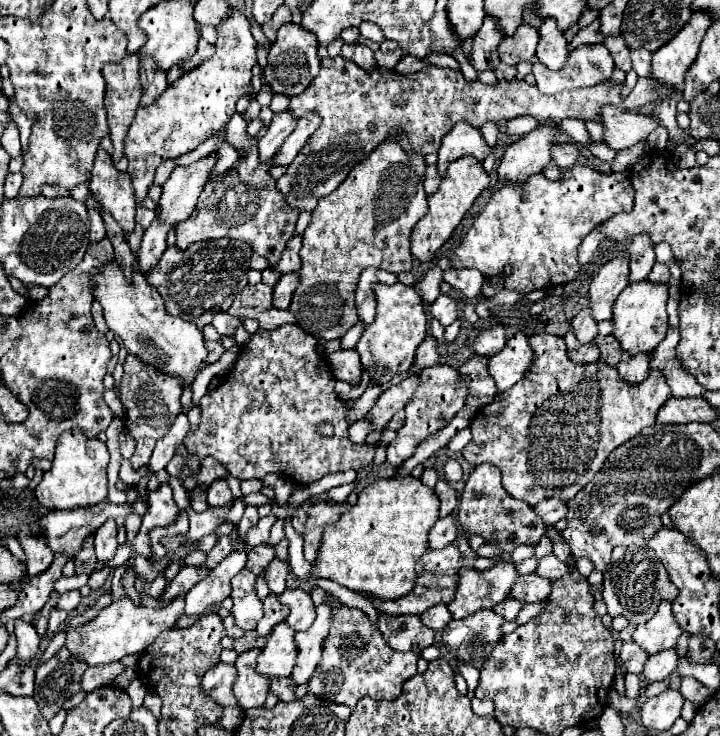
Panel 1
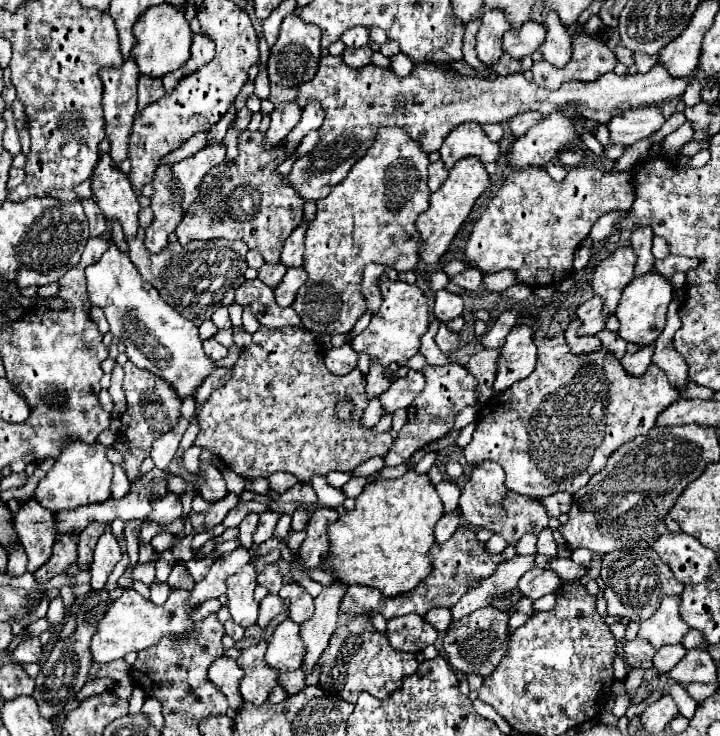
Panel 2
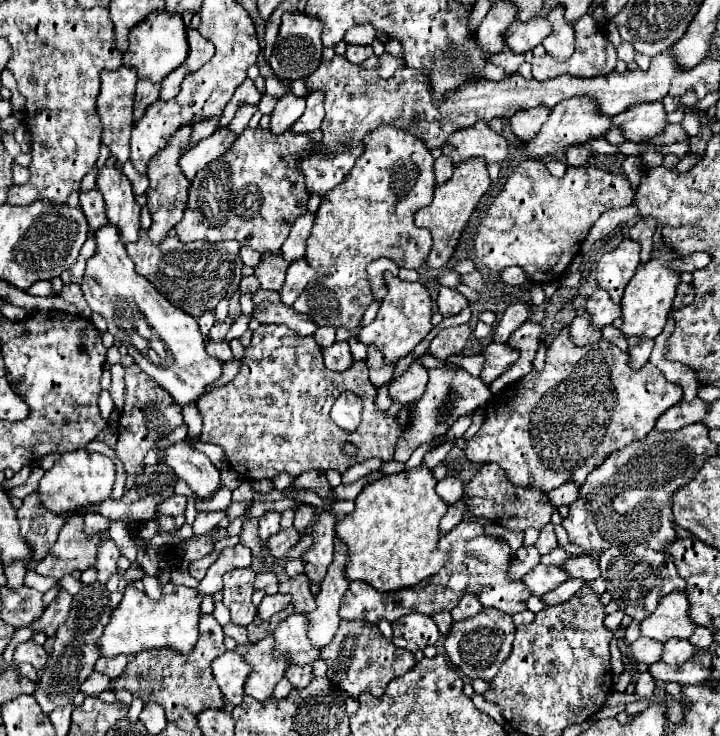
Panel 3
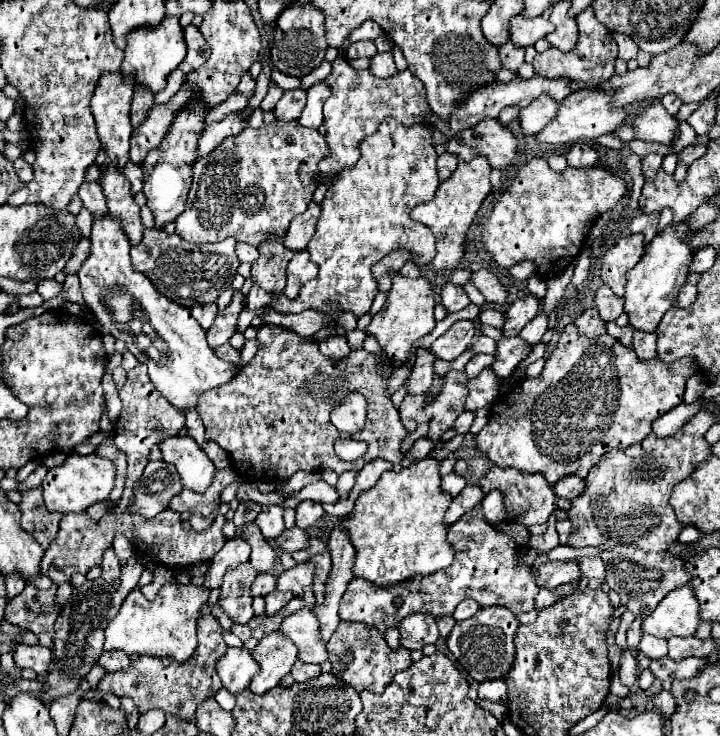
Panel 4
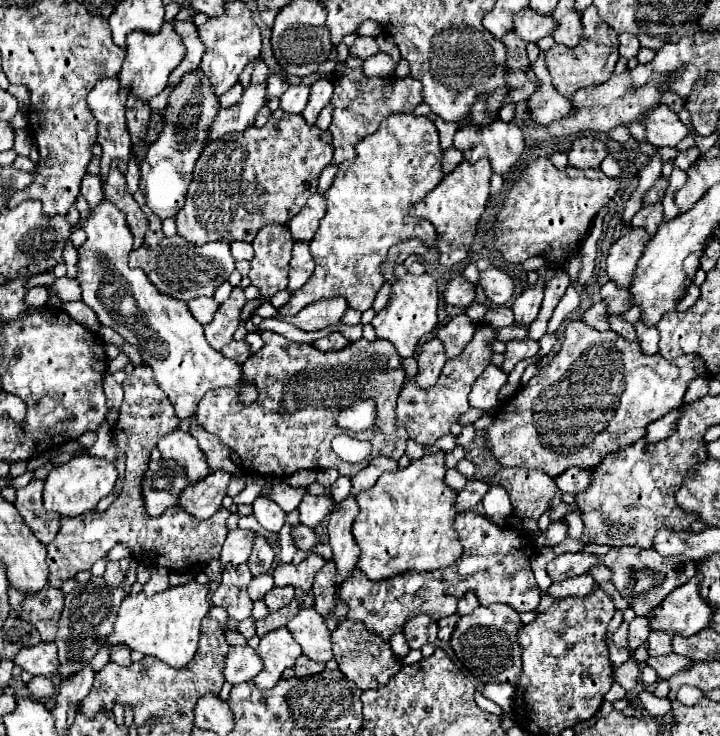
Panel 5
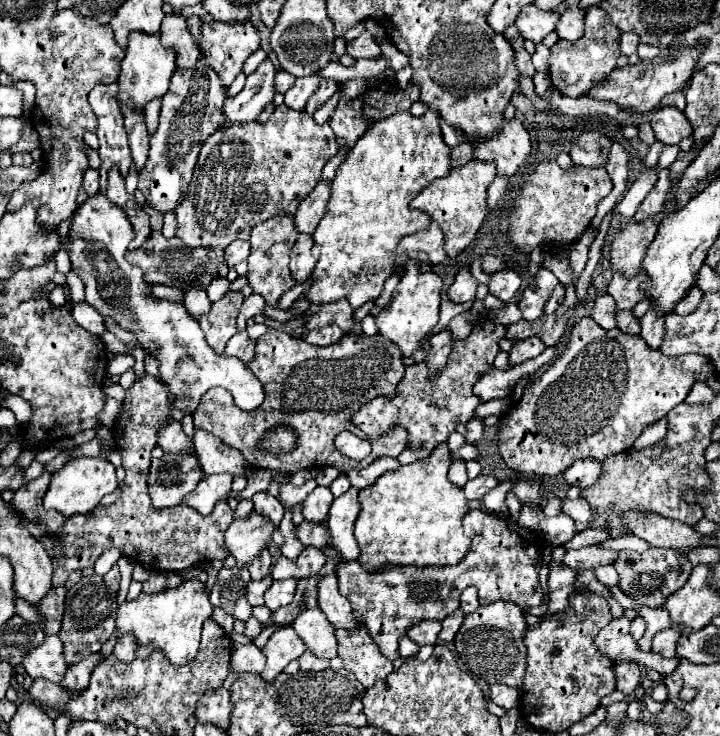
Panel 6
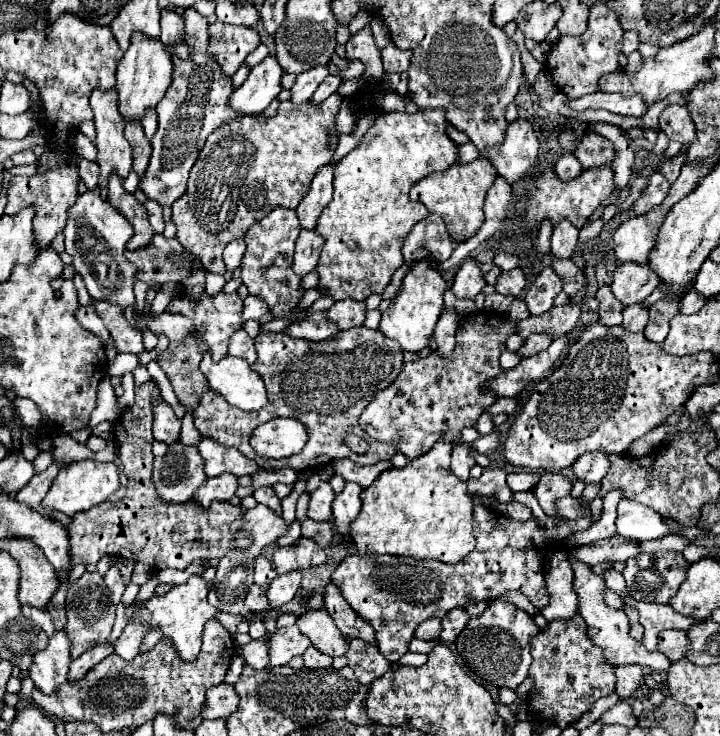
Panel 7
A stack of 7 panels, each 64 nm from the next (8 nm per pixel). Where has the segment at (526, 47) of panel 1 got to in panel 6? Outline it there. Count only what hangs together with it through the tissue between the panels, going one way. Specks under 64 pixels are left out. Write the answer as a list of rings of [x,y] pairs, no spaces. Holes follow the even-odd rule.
[[[530,4],[528,8],[522,8],[522,12],[516,18],[516,28],[518,32],[532,42],[542,42],[546,34],[554,32],[558,24],[558,14],[556,12],[540,12],[540,8],[536,8],[534,4]]]

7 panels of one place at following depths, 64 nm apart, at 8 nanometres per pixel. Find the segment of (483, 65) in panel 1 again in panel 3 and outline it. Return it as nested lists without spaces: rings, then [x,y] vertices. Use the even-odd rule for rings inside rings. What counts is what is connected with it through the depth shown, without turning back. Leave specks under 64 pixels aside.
[[[492,4],[486,18],[482,20],[476,42],[488,54],[498,54],[504,50],[504,32],[516,20],[516,8],[512,4]]]

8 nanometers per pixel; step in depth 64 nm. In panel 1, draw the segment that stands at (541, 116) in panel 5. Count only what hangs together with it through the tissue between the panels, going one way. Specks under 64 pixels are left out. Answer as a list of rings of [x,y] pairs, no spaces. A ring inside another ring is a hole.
[[[522,116],[520,118],[512,118],[512,120],[506,122],[506,134],[520,138],[520,136],[532,132],[536,126],[538,126],[536,120],[528,120],[528,116],[524,116],[524,118]]]

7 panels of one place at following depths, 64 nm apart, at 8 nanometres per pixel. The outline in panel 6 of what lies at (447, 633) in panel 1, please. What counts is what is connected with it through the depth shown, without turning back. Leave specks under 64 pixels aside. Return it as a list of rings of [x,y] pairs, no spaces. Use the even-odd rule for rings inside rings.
[[[504,600],[480,606],[476,612],[466,614],[464,622],[454,636],[454,646],[458,652],[460,664],[486,684],[506,684],[512,688],[520,688],[524,680],[526,668],[526,648],[522,644],[522,636],[528,624],[524,620],[524,612],[516,608],[516,604],[508,604]]]

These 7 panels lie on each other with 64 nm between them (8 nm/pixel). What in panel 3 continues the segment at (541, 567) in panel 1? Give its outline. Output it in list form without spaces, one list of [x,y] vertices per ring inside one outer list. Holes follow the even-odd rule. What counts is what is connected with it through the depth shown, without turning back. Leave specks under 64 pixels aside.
[[[580,556],[580,558],[568,558],[562,566],[564,572],[568,572],[570,578],[582,578],[584,582],[592,582],[600,576],[598,562],[592,560],[590,556]]]

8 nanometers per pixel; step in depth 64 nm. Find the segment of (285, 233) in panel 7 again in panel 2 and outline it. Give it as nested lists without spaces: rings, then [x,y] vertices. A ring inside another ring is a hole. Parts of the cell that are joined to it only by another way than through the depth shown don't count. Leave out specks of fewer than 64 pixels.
[[[264,264],[260,270],[258,270],[258,278],[268,284],[270,288],[276,288],[282,280],[282,276],[286,274],[286,268],[282,264]]]

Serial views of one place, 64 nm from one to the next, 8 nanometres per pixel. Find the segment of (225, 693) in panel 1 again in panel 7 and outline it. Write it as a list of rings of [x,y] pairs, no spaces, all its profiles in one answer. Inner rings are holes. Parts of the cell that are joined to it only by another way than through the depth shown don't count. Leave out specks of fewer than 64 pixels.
[[[256,640],[246,646],[238,646],[238,656],[244,660],[244,664],[256,670],[264,670],[268,664],[268,646],[264,640]]]

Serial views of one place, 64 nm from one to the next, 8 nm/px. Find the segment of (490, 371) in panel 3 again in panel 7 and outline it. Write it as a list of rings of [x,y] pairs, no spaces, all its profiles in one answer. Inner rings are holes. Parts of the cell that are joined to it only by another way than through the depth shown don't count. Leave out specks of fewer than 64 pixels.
[[[532,334],[532,336],[528,336],[528,338],[526,338],[526,342],[522,344],[522,348],[520,348],[520,350],[516,350],[516,354],[518,354],[520,358],[534,356],[534,354],[538,354],[538,352],[546,350],[546,348],[550,346],[550,342],[552,342],[552,338],[550,338],[550,336],[546,336],[546,334]]]

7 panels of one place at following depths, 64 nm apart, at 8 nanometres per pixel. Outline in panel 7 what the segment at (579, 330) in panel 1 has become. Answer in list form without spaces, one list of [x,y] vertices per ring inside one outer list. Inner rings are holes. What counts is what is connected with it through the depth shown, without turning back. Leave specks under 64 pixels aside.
[[[620,264],[614,270],[610,290],[622,302],[622,306],[632,306],[650,296],[650,292],[660,284],[658,276],[648,264]]]

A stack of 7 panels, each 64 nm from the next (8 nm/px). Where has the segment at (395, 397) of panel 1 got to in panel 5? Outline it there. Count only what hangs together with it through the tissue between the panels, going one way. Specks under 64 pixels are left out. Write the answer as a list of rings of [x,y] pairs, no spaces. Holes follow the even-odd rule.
[[[438,338],[426,340],[422,344],[422,350],[416,360],[418,360],[418,376],[416,376],[418,388],[434,386],[442,368],[444,368],[444,362],[446,362],[442,342]]]

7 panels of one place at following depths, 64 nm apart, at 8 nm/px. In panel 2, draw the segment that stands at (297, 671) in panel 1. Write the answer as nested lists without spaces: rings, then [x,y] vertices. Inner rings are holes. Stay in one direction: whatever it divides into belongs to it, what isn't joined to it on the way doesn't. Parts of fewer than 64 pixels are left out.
[[[334,580],[334,584],[330,588],[324,588],[320,592],[320,596],[314,600],[316,602],[314,618],[308,620],[308,624],[304,624],[300,628],[300,638],[306,646],[306,654],[304,654],[304,660],[300,666],[300,670],[304,674],[310,674],[314,670],[318,658],[322,656],[324,648],[328,646],[332,628],[336,628],[338,608],[340,608],[344,592],[346,592],[346,586],[340,584],[338,580]]]

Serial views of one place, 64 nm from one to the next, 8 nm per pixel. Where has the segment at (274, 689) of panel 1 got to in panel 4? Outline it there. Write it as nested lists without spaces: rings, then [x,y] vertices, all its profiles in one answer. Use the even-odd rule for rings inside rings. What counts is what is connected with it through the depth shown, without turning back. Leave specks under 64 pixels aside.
[[[296,660],[294,666],[292,666],[292,670],[290,670],[290,674],[292,674],[294,682],[308,682],[308,680],[312,680],[312,678],[316,678],[320,674],[320,666],[316,666],[316,664],[304,664],[304,662]]]

